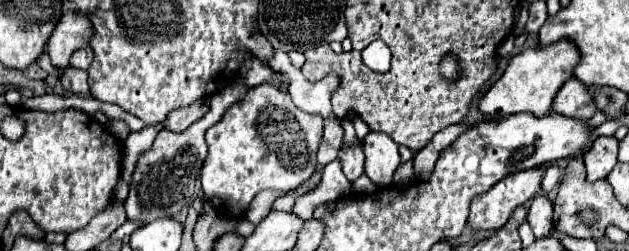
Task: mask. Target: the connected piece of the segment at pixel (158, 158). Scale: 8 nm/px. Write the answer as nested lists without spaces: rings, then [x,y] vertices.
[[[232,84],[228,88],[222,88],[222,92],[216,92],[212,96],[212,108],[208,110],[208,114],[198,122],[194,122],[192,126],[188,126],[184,132],[180,134],[170,130],[158,132],[152,148],[146,154],[142,154],[136,164],[134,178],[130,184],[130,194],[124,202],[128,222],[152,222],[152,220],[176,216],[184,206],[192,204],[194,184],[196,184],[196,178],[200,176],[206,150],[208,150],[204,134],[210,126],[214,126],[224,116],[224,112],[232,104],[242,100],[246,92],[248,88],[242,84]]]

